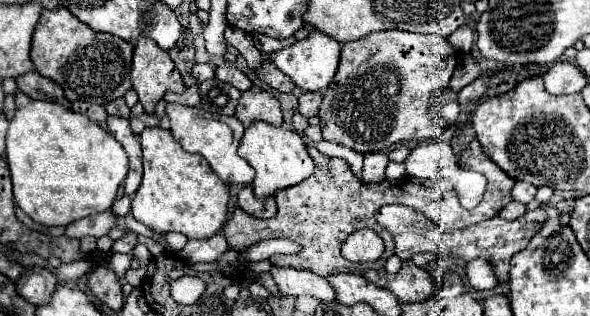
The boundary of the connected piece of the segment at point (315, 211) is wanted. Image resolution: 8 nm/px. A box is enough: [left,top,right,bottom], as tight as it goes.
[223,139,515,275]

